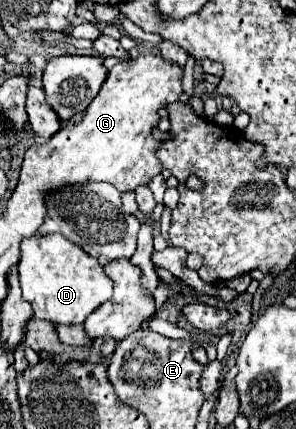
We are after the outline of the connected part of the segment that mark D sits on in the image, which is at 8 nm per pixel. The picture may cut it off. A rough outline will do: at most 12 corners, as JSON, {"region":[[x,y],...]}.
{"region":[[63,235],[21,241],[33,315],[85,323],[111,299],[103,267]]}

